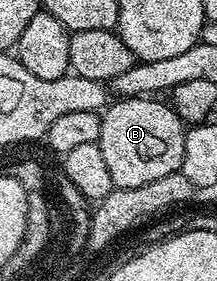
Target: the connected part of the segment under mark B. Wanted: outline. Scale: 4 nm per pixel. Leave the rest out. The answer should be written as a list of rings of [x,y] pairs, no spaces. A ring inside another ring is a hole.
[[[127,97],[115,100],[106,106],[101,114],[102,126],[98,136],[98,146],[108,163],[108,172],[112,174],[115,189],[143,187],[166,175],[179,172],[184,159],[184,139],[187,126],[178,118],[169,104],[154,97]]]

